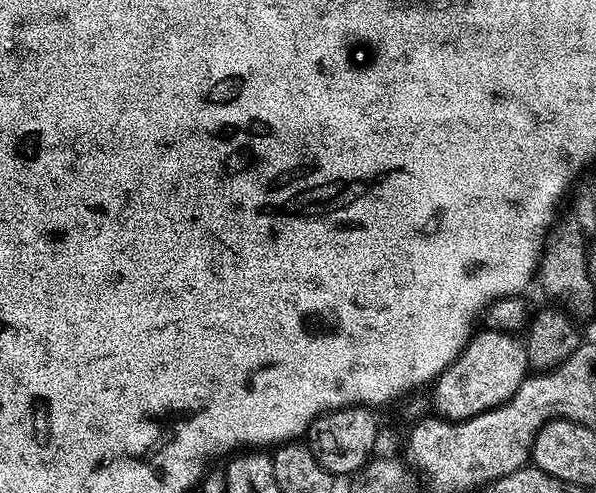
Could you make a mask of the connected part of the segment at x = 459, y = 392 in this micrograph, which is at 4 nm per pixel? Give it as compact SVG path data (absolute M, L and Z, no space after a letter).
M479 330L471 334L466 348L433 380L434 407L439 416L451 421L471 419L488 409L496 409L520 389L528 377L526 348L521 338L504 331Z

